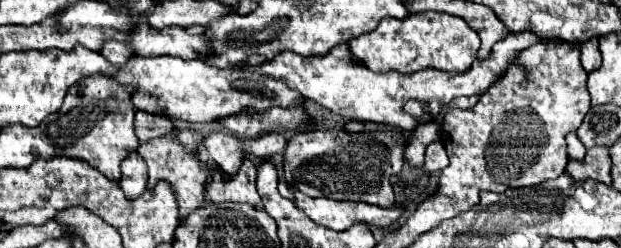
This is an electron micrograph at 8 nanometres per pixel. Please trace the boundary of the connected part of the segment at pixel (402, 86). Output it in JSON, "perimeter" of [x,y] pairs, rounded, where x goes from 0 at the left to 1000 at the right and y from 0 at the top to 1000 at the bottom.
{"perimeter":[[[836,125],[836,133],[820,133],[813,157],[800,165],[791,222],[778,246],[765,246],[762,270],[749,294],[710,294],[704,278],[681,278],[678,294],[665,294],[659,310],[646,294],[601,294],[594,278],[585,278],[562,230],[559,181],[543,181],[536,206],[530,206],[523,230],[485,230],[475,214],[449,214],[440,246],[430,246],[427,262],[401,270],[388,262],[388,278],[398,286],[417,286],[417,294],[433,294],[462,343],[472,343],[488,391],[510,407],[523,440],[546,456],[559,480],[572,488],[601,488],[601,496],[620,496],[620,504],[636,504],[649,528],[665,528],[675,488],[671,472],[662,472],[649,448],[652,415],[659,399],[684,415],[684,456],[694,464],[697,488],[704,488],[707,448],[729,399],[736,391],[758,391],[781,375],[787,343],[794,343],[800,319],[813,302],[820,262],[829,254],[836,206],[855,190],[855,173],[865,173],[868,157],[858,149],[855,125]]]}

